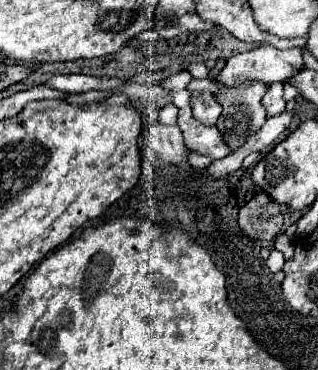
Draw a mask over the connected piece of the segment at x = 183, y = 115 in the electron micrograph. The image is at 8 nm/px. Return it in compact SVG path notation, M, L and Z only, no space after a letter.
M182 71L178 75L168 77L162 85L170 89L170 95L174 99L174 105L178 107L178 127L184 133L186 147L192 151L198 151L202 155L208 155L212 159L222 159L230 153L228 143L224 141L222 133L216 125L204 125L192 117L190 111L190 93L184 91L184 85L190 83L190 73Z

